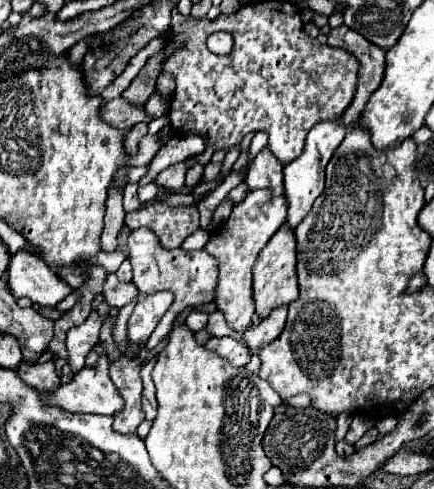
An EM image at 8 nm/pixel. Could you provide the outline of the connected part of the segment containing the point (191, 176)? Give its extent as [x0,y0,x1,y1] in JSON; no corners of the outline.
[185,164,204,186]

